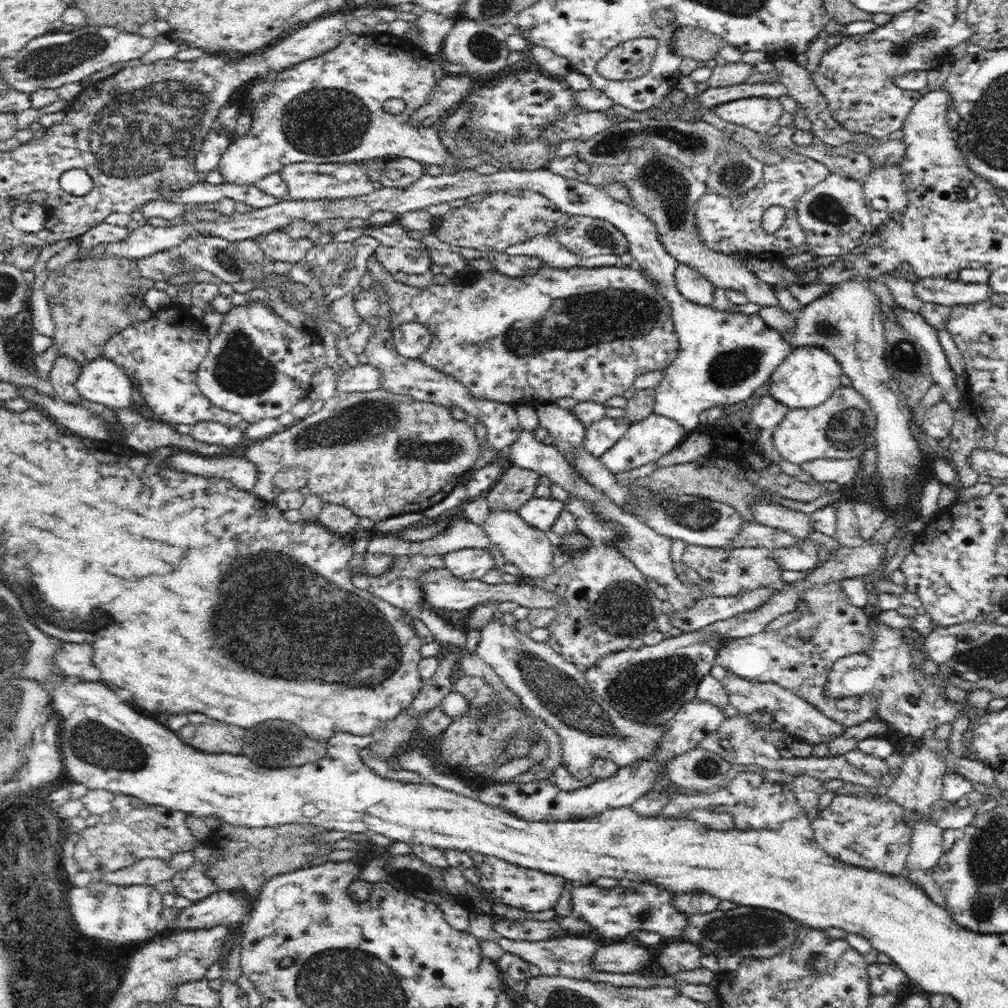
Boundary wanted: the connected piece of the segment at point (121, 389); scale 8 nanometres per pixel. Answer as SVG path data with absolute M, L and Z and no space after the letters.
M102 356L84 365L75 382L81 398L115 410L130 407L132 385L120 366Z

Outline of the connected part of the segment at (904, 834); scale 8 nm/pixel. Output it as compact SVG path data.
M872 794L870 796L862 796L862 798L858 798L857 795L835 795L832 799L829 806L825 807L821 810L817 817L811 821L811 827L814 829L814 836L816 842L832 857L837 859L838 861L842 861L848 864L852 864L854 866L867 868L868 870L876 870L878 872L884 872L884 864L904 864L904 856L909 854L910 852L910 844L911 844L911 836L912 836L912 829L911 829L911 822L908 822L904 817L904 809L902 806L896 804L896 802L891 801L888 797L879 797Z

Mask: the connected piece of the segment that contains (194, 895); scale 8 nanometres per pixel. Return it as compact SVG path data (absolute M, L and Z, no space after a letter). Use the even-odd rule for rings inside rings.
M196 860L186 871L174 872L171 879L178 895L196 902L216 892L216 883L205 875L205 866Z

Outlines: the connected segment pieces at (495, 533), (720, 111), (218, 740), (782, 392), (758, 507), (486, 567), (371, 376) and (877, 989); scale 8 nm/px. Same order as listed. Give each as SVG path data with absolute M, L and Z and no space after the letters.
M491 510L488 518L481 528L490 539L492 545L500 550L500 554L506 563L512 563L518 567L522 574L532 578L552 576L554 568L554 547L545 532L526 523L516 511Z
M750 97L720 104L716 107L716 114L734 124L740 124L764 135L778 125L778 119L784 113L779 98Z
M187 723L176 733L188 746L200 752L241 754L243 739L234 737L226 724Z
M795 347L771 374L765 391L789 409L812 408L820 406L827 398L830 398L836 388L841 386L842 374L840 363L824 347Z
M759 501L753 505L753 514L756 522L786 531L796 538L808 539L815 532L810 515L795 512L776 503Z
M468 548L444 555L444 567L456 578L462 580L481 580L492 568L496 569L494 559L485 549Z
M359 363L356 367L342 369L342 374L337 378L337 390L364 392L378 389L380 375L380 371L370 363Z
M879 961L870 964L867 969L871 993L874 996L882 996L882 994L892 994L907 980L904 970L898 965L884 964Z

